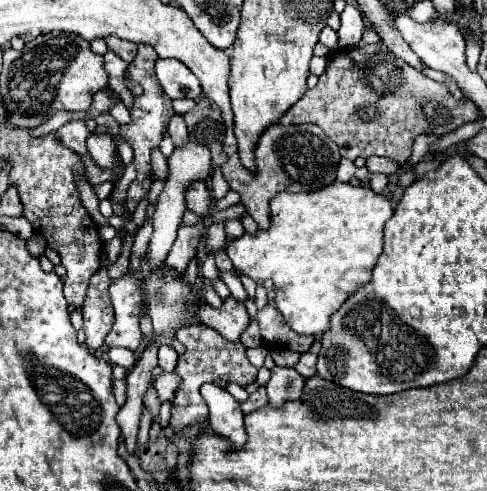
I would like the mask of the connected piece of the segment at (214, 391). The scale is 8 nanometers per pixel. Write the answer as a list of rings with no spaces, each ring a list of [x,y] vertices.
[[[214,383],[202,385],[202,397],[210,407],[210,427],[216,435],[228,439],[236,449],[246,443],[246,429],[244,429],[244,415],[240,411],[240,403],[222,387]]]

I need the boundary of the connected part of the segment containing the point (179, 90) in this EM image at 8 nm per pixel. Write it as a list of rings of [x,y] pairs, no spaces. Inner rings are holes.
[[[158,59],[156,77],[170,99],[198,99],[202,95],[196,75],[176,59]]]

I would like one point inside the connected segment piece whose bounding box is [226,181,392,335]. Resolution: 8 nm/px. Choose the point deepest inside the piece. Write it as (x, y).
(320, 246)

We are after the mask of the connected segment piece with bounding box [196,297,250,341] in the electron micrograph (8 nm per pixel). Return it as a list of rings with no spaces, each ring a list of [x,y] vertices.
[[[228,297],[224,301],[222,309],[214,309],[206,303],[202,303],[200,311],[196,315],[204,325],[216,329],[228,341],[240,341],[240,335],[250,325],[250,315],[248,315],[246,307],[232,297]]]

